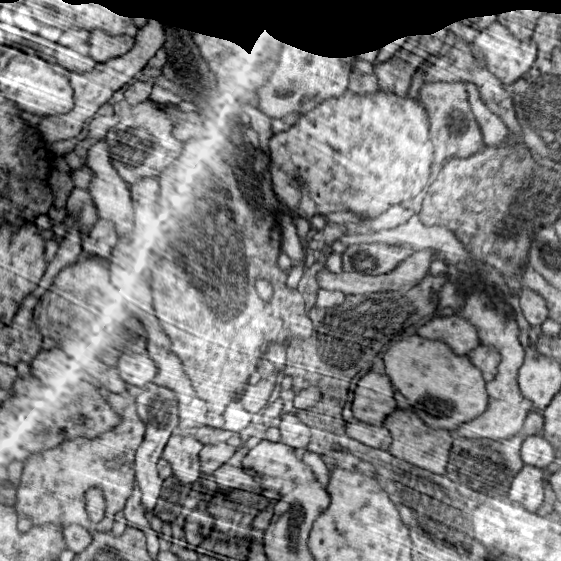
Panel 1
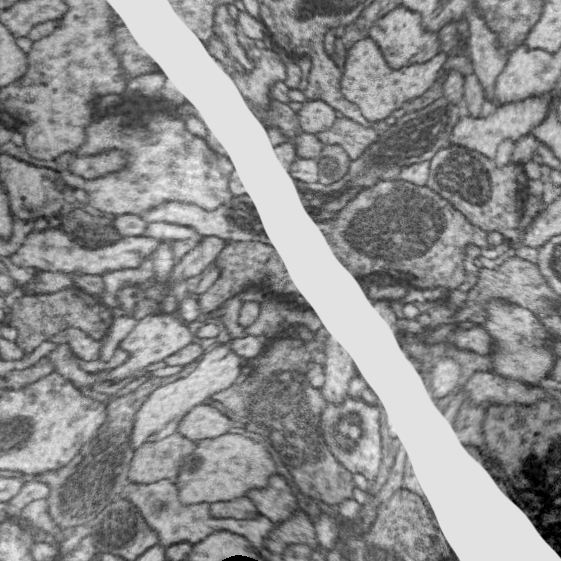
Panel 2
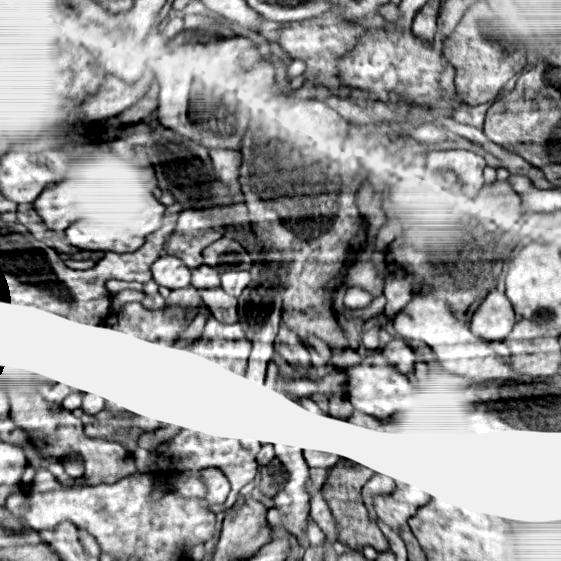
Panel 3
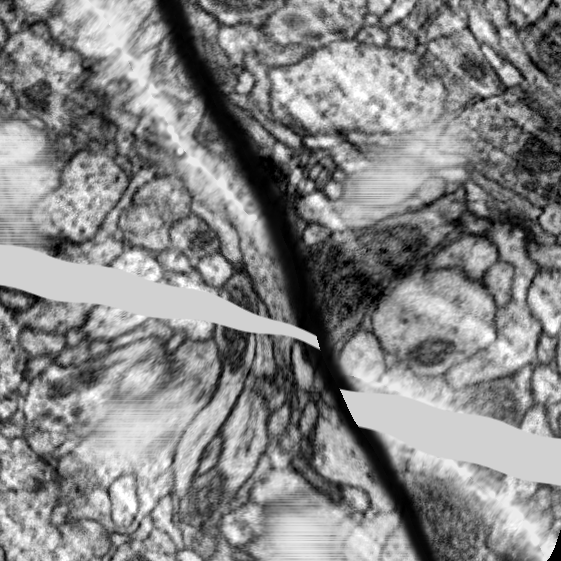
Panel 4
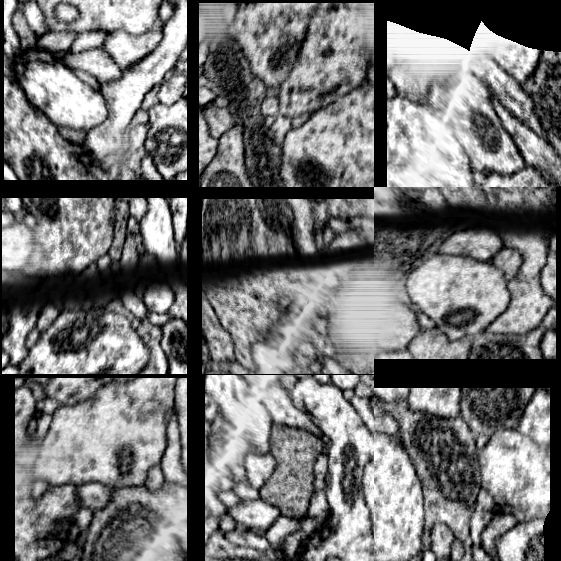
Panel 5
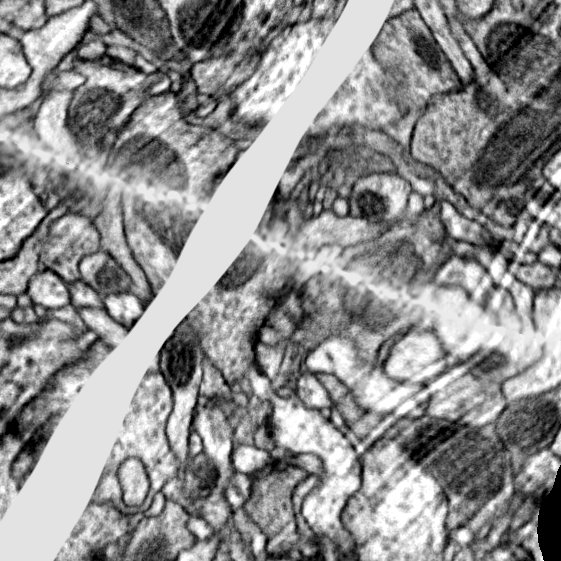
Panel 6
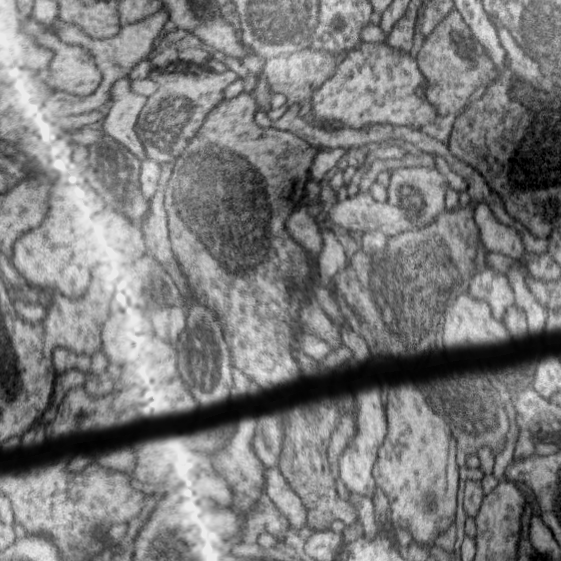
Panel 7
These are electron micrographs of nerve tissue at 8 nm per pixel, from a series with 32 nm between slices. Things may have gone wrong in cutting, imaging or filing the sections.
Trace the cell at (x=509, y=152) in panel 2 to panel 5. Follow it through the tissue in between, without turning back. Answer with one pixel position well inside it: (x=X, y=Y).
(x=77, y=222)

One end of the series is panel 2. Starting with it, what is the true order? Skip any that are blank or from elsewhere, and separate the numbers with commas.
2, 3, 7, 6, 4, 1, 5

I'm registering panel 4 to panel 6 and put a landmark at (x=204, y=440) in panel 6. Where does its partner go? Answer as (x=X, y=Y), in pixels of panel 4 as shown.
(x=223, y=452)

